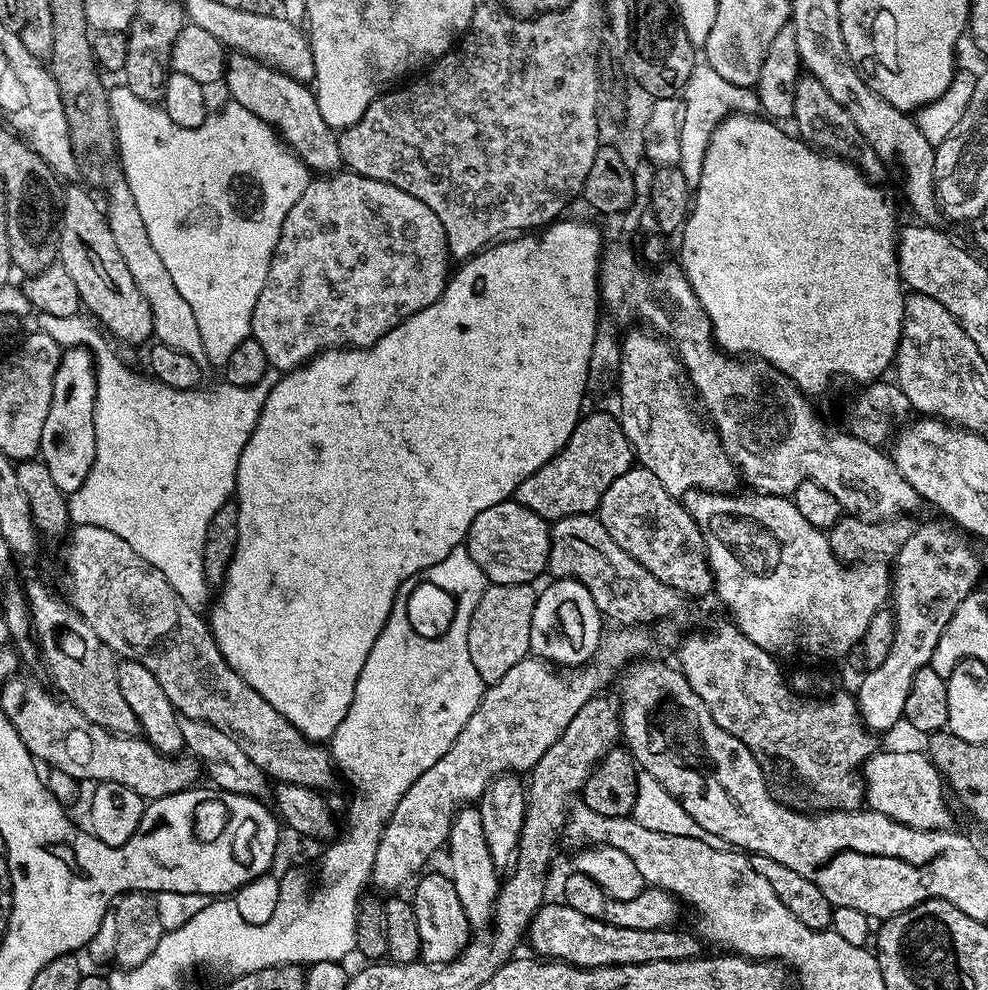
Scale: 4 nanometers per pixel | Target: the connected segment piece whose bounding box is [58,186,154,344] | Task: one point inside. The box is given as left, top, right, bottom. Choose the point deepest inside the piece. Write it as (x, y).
(87, 250)

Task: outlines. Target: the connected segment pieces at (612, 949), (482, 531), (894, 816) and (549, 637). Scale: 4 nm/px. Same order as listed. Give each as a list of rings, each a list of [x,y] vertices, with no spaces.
[[[545,902],[536,911],[528,924],[526,944],[536,951],[533,953],[537,957],[561,960],[564,964],[573,964],[579,968],[694,960],[702,952],[702,940],[695,931],[683,932],[680,926],[654,930],[623,929],[580,914],[565,902]]]
[[[509,498],[498,502],[498,506],[490,506],[490,510],[482,510],[474,518],[466,547],[489,584],[532,584],[540,575],[545,575],[551,537],[549,521]]]
[[[878,750],[865,762],[862,779],[866,804],[871,811],[886,814],[886,818],[910,826],[913,830],[943,832],[953,827],[952,812],[944,805],[946,785],[940,772],[923,751],[884,752],[884,750]]]
[[[553,579],[543,589],[539,589],[536,605],[534,606],[534,618],[530,622],[530,646],[531,655],[548,663],[559,666],[564,670],[575,670],[591,660],[596,653],[596,648],[602,639],[602,617],[598,606],[594,606],[594,598],[590,598],[590,590],[582,586],[577,580]]]

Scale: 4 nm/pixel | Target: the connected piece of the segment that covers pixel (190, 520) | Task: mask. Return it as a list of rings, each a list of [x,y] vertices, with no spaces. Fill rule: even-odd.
[[[39,313],[38,320],[40,320],[40,324],[38,324],[39,331],[50,334],[50,338],[54,338],[54,342],[58,342],[61,349],[83,348],[91,352],[96,368],[97,396],[96,405],[94,406],[94,442],[96,443],[96,453],[94,454],[93,465],[90,466],[90,470],[86,474],[85,481],[82,482],[76,492],[68,496],[69,521],[73,525],[100,526],[102,530],[110,530],[110,534],[118,534],[118,538],[122,538],[122,542],[127,542],[134,549],[134,554],[138,554],[138,558],[150,562],[150,566],[154,566],[154,570],[162,570],[162,578],[166,578],[166,582],[170,582],[170,586],[174,586],[174,590],[178,590],[178,598],[182,598],[182,602],[186,602],[186,606],[197,610],[203,609],[203,604],[205,603],[205,607],[210,600],[210,592],[208,596],[210,585],[204,576],[204,567],[202,566],[206,530],[210,526],[210,518],[214,518],[214,514],[218,514],[218,510],[222,510],[222,506],[233,499],[236,491],[238,462],[242,458],[242,450],[246,450],[246,442],[250,442],[250,434],[254,434],[254,426],[258,422],[258,414],[262,414],[262,406],[266,402],[266,398],[270,398],[270,390],[279,382],[282,374],[277,368],[269,366],[266,374],[262,374],[262,382],[254,382],[254,386],[249,388],[220,382],[217,388],[212,388],[209,392],[203,392],[203,387],[200,386],[190,390],[174,390],[151,375],[143,374],[144,376],[139,376],[108,345],[109,339],[97,328],[97,325],[89,322],[83,315],[56,318],[51,314]]]

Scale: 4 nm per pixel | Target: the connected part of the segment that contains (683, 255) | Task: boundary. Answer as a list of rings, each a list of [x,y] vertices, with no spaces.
[[[733,114],[724,117],[724,121],[714,130],[714,134],[710,138],[710,142],[704,151],[704,161],[702,162],[702,170],[700,171],[700,180],[694,185],[694,199],[691,201],[691,211],[688,213],[688,219],[685,221],[682,231],[679,233],[680,238],[680,257],[678,263],[680,269],[684,272],[684,276],[690,282],[690,286],[694,290],[694,294],[698,298],[698,302],[702,302],[702,310],[706,310],[706,314],[712,323],[712,335],[716,338],[716,343],[720,345],[723,351],[737,358],[755,358],[764,360],[770,366],[774,366],[782,374],[786,374],[800,387],[800,391],[809,398],[817,398],[828,388],[828,383],[835,376],[849,376],[852,380],[860,380],[859,382],[872,382],[877,378],[885,375],[884,371],[893,367],[896,359],[896,351],[898,350],[898,342],[900,341],[900,332],[904,329],[904,301],[906,299],[906,289],[900,279],[900,257],[898,255],[898,223],[896,224],[896,208],[890,201],[884,197],[884,192],[875,183],[869,181],[868,177],[856,167],[855,164],[849,164],[847,160],[840,160],[836,156],[830,156],[827,152],[818,152],[811,148],[809,144],[805,144],[799,138],[787,136],[783,132],[779,123],[773,122],[767,118],[761,118],[756,114]]]

